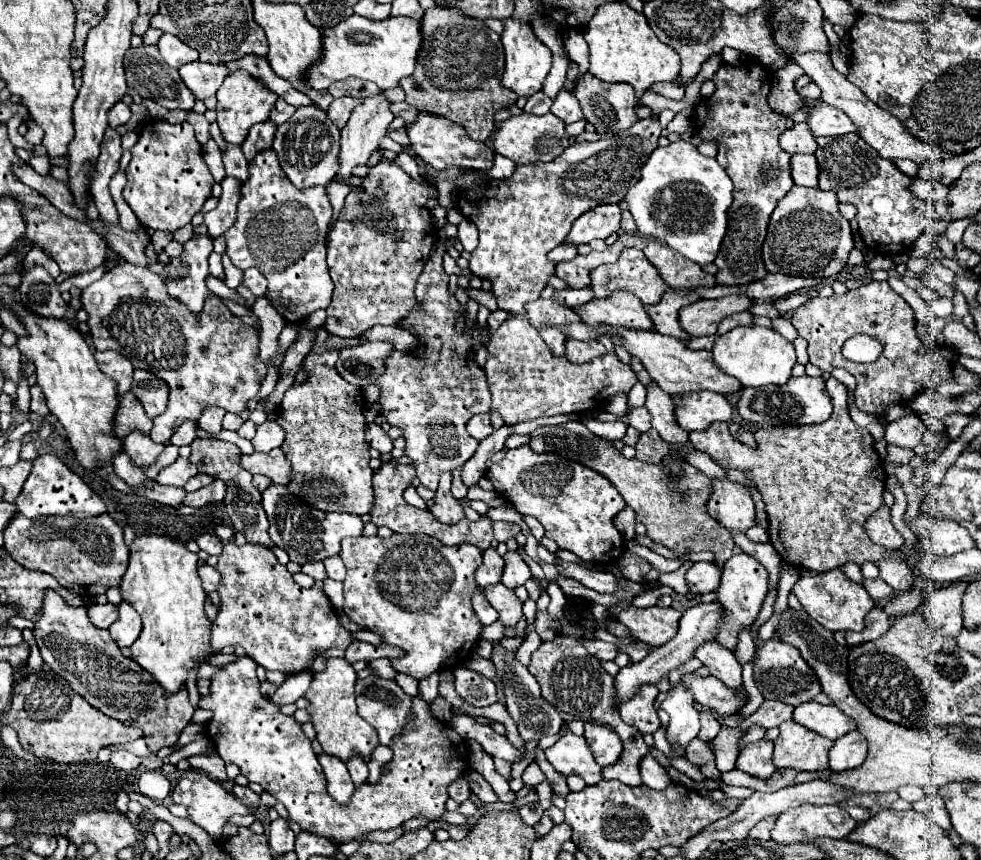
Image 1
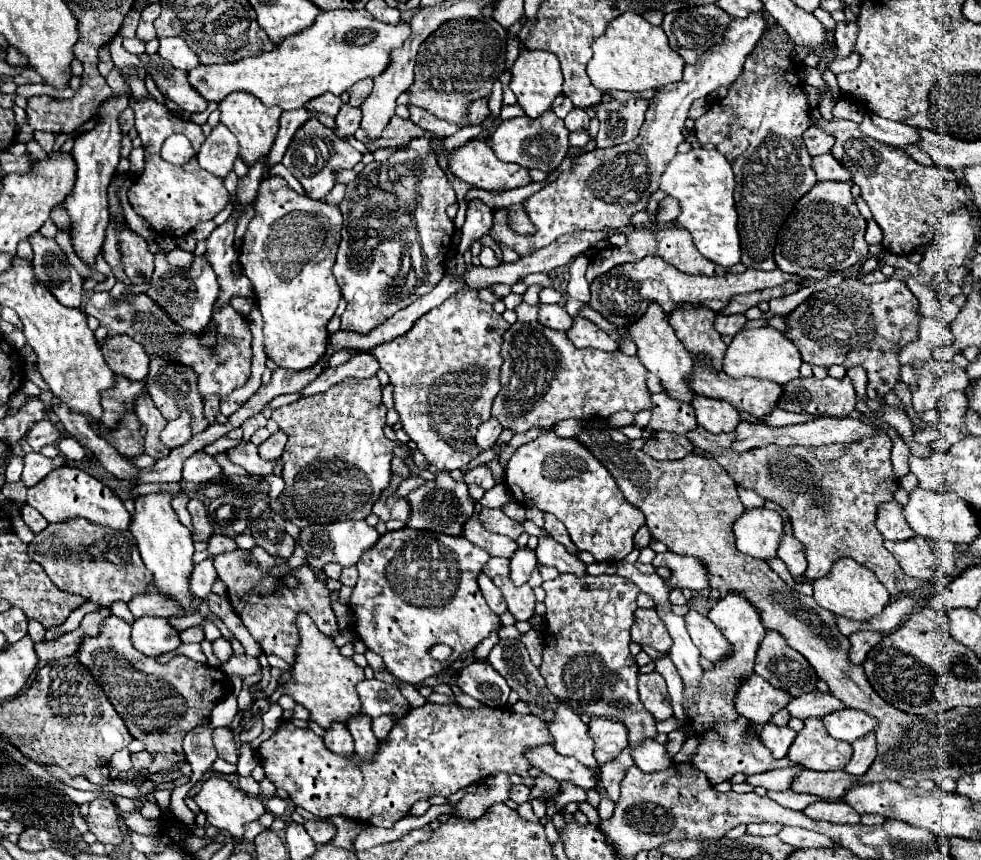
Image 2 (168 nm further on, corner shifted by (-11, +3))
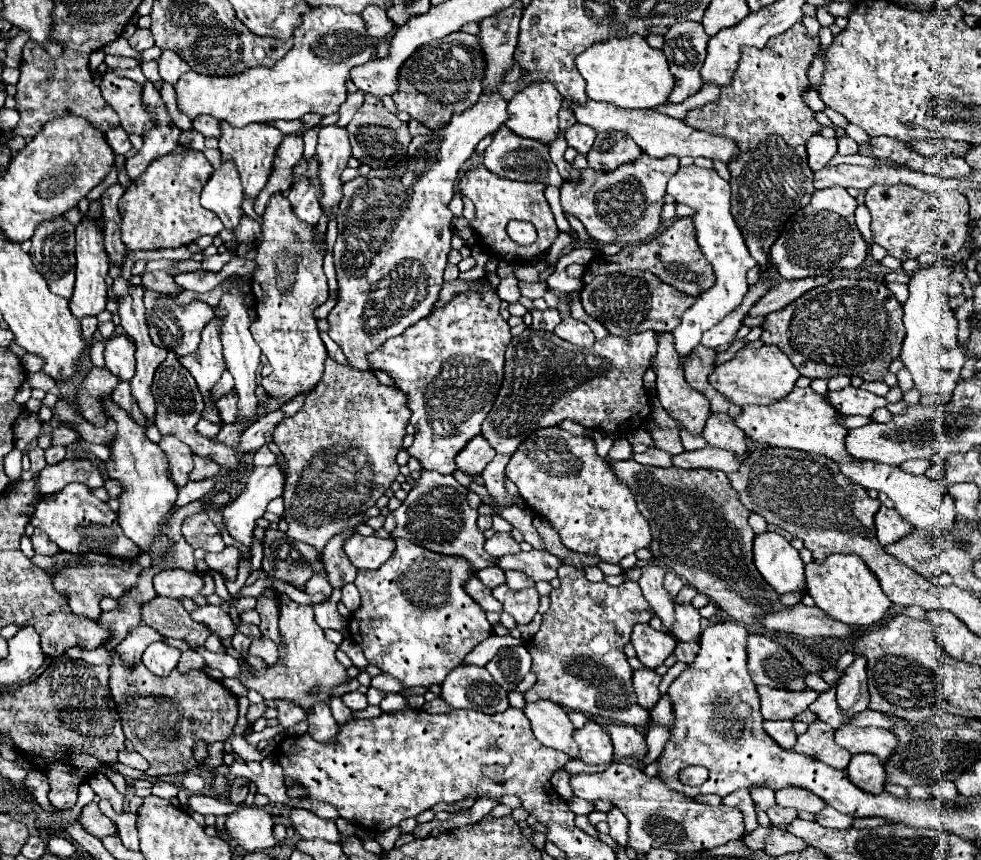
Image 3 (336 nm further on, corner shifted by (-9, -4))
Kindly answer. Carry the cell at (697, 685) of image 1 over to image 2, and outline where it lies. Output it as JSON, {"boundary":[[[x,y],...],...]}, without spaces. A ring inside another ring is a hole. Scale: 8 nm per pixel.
{"boundary":[[[748,676],[742,680],[742,684],[736,690],[734,696],[734,708],[740,716],[766,724],[772,714],[784,708],[784,704],[790,700],[786,692],[780,692],[778,688],[772,688],[762,676]]]}

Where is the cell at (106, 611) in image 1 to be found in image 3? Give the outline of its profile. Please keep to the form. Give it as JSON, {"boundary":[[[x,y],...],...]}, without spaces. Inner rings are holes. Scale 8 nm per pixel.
{"boundary":[[[206,605],[206,607],[198,607],[196,611],[190,613],[190,617],[194,621],[204,621],[210,625],[210,629],[220,637],[220,639],[226,639],[226,637],[234,637],[236,633],[236,625],[234,621],[230,619],[230,615],[226,615],[220,607],[216,605]]]}

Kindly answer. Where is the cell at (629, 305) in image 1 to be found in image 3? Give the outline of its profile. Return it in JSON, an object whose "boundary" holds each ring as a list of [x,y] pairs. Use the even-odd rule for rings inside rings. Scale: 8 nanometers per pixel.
{"boundary":[[[660,333],[658,335],[658,353],[654,357],[652,369],[658,375],[658,379],[656,379],[656,393],[658,393],[658,399],[660,399],[662,407],[686,431],[690,431],[692,435],[700,435],[704,425],[706,425],[706,419],[710,417],[710,405],[708,405],[708,399],[700,391],[694,391],[686,383],[684,371],[682,371],[682,367],[678,367],[678,359],[674,359],[674,341],[670,339],[670,333]]]}

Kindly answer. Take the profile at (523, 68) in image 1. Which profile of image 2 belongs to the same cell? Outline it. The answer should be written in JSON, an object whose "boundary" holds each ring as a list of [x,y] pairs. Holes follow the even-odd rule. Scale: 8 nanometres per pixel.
{"boundary":[[[524,48],[516,62],[510,68],[512,80],[510,80],[510,90],[516,94],[518,104],[524,108],[524,112],[530,118],[538,118],[542,112],[546,112],[552,104],[552,100],[562,94],[562,68],[560,60],[546,50],[530,50]]]}

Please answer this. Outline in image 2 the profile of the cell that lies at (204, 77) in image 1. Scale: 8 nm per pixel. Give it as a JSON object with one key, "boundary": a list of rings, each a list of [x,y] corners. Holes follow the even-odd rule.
{"boundary":[[[332,10],[332,12],[320,12],[316,18],[316,24],[312,28],[306,28],[300,32],[300,36],[290,36],[282,44],[278,44],[272,52],[264,52],[256,58],[242,58],[238,62],[230,64],[216,64],[216,66],[196,66],[188,72],[188,82],[206,98],[206,100],[222,100],[230,92],[244,90],[260,98],[266,106],[280,106],[282,110],[302,108],[308,100],[332,92],[340,96],[344,90],[348,90],[354,82],[362,78],[376,78],[380,76],[392,62],[392,50],[402,48],[406,38],[410,34],[410,24],[400,20],[396,26],[376,20],[368,10]]]}

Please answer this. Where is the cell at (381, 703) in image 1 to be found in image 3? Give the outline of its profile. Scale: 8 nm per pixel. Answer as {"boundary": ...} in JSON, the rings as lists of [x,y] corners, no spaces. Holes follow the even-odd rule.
{"boundary":[[[352,691],[352,693],[342,695],[342,701],[344,701],[344,705],[346,705],[348,709],[352,709],[352,711],[358,711],[358,709],[366,709],[366,707],[368,707],[368,705],[366,705],[366,695],[362,695],[362,693],[358,693],[358,691]]]}

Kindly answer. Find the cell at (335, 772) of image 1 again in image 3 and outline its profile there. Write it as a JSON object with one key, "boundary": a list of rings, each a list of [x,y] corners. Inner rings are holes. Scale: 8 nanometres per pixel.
{"boundary":[[[314,703],[314,707],[306,713],[306,721],[308,721],[308,735],[312,735],[316,741],[320,743],[334,741],[338,733],[338,723],[330,715],[326,703]]]}

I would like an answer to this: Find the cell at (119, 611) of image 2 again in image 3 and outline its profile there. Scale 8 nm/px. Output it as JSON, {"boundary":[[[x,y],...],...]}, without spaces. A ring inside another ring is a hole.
{"boundary":[[[140,625],[138,629],[130,631],[130,635],[122,643],[118,643],[112,651],[116,651],[116,657],[122,661],[126,669],[132,669],[140,663],[144,649],[154,641],[166,641],[166,637],[160,637],[154,629]]]}

